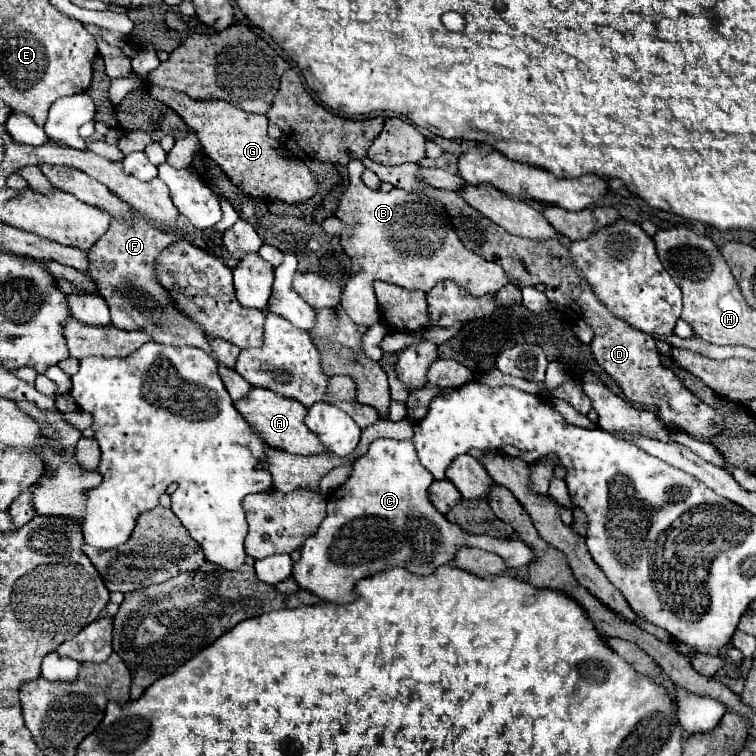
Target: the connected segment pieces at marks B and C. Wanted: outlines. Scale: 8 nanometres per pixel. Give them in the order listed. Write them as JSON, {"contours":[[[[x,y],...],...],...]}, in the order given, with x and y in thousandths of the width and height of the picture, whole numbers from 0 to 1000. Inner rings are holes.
{"contours":[[[[463,213],[460,216],[460,229],[463,229],[463,245],[455,253],[452,263],[450,263],[450,274],[444,279],[444,287],[452,290],[460,303],[452,311],[452,327],[458,329],[458,335],[463,340],[471,340],[476,345],[476,358],[463,369],[463,374],[458,374],[455,388],[452,388],[451,401],[458,403],[458,414],[474,427],[474,430],[495,430],[504,422],[497,390],[493,382],[493,374],[497,369],[534,380],[540,385],[561,385],[566,388],[577,374],[582,372],[601,372],[608,382],[614,382],[619,390],[624,393],[640,393],[646,388],[656,388],[664,377],[669,377],[669,364],[664,358],[661,351],[638,343],[630,335],[622,335],[611,319],[606,316],[606,311],[601,308],[585,271],[574,269],[574,279],[566,274],[566,263],[563,258],[556,255],[537,255],[532,250],[519,250],[516,255],[505,255],[505,253],[492,253],[487,250],[476,231],[479,231],[479,213]],[[553,324],[569,324],[569,335],[558,335],[558,329]]],[[[545,581],[492,583],[487,599],[471,607],[463,634],[434,655],[434,681],[421,697],[421,702],[402,716],[397,726],[397,739],[389,745],[386,753],[386,766],[394,771],[397,779],[415,784],[426,795],[455,800],[468,795],[468,771],[474,766],[489,763],[495,758],[519,750],[537,750],[550,761],[569,761],[577,750],[601,742],[601,731],[606,729],[606,724],[635,724],[640,729],[656,731],[667,739],[667,745],[675,753],[690,753],[706,742],[706,729],[688,713],[677,716],[677,713],[656,713],[648,708],[622,708],[606,694],[590,689],[590,684],[579,679],[566,660],[566,644],[571,639],[574,631],[553,610]]]]}

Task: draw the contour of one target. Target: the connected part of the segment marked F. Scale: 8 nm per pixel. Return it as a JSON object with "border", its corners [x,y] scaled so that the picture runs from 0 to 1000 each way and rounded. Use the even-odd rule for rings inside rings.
{"border":[[[177,287],[177,298],[161,298],[161,292],[148,292],[146,303],[119,329],[119,340],[124,340],[124,356],[119,356],[119,366],[130,372],[130,385],[140,396],[148,427],[156,435],[190,438],[214,456],[254,456],[278,464],[275,448],[270,446],[267,435],[230,409],[230,403],[225,401],[225,390],[206,374],[201,358],[206,337],[217,327],[238,316],[241,313],[235,311],[204,303],[204,298],[188,292],[188,287]]]}

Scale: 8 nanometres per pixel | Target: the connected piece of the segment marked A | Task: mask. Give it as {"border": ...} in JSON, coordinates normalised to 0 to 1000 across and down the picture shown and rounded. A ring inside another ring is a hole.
{"border":[[[336,512],[331,515],[331,520],[312,533],[315,546],[320,546],[320,552],[325,554],[325,560],[341,570],[341,575],[365,594],[381,597],[381,599],[392,599],[392,602],[439,602],[426,586],[423,581],[405,565],[402,554],[407,549],[407,541],[389,530],[389,528],[378,528],[378,525],[368,525],[354,515],[344,515]]]}

